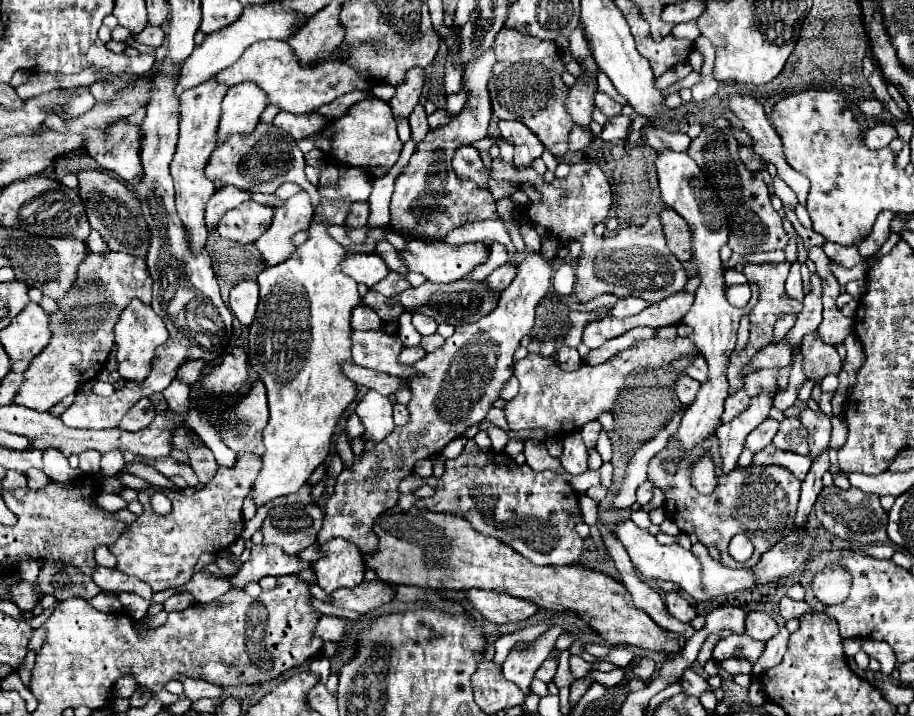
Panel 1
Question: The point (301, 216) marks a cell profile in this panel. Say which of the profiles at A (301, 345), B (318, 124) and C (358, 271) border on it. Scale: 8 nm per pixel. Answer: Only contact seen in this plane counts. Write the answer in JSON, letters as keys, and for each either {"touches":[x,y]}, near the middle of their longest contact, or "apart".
{"A":{"touches":[284,260]},"B":"apart","C":"apart"}

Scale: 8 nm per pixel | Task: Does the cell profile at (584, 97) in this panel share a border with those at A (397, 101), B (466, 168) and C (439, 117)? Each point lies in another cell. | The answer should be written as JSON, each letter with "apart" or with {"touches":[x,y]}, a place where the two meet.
{"A":"apart","B":"apart","C":"apart"}

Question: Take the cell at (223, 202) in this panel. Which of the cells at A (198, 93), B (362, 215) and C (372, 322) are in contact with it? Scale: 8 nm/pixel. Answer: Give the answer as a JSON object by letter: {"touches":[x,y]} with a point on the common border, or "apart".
{"A":{"touches":[204,211]},"B":"apart","C":"apart"}

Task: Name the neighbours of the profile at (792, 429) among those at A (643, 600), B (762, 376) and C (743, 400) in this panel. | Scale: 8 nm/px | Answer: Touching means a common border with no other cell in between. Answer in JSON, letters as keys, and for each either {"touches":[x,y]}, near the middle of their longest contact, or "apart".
{"A":"apart","B":"apart","C":"apart"}

